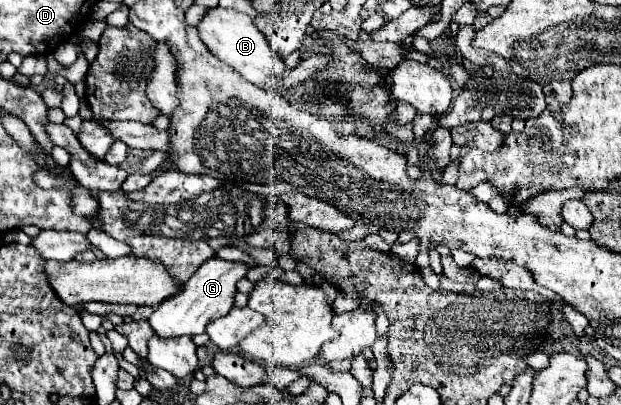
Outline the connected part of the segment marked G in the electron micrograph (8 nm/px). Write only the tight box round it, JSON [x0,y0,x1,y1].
[148,259,248,339]

